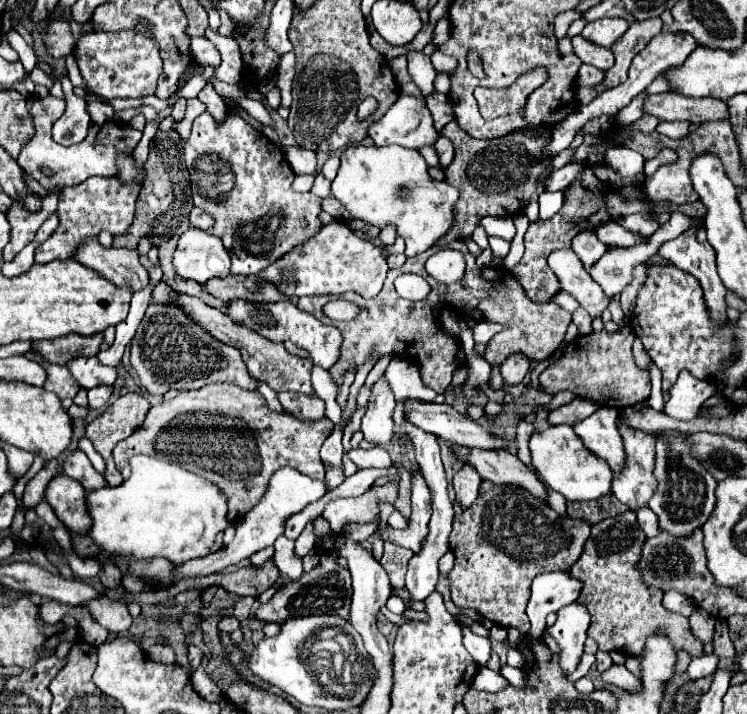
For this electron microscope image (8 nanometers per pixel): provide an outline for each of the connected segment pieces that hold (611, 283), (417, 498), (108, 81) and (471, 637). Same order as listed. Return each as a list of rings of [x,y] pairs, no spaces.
[[[666,224],[656,230],[646,244],[638,244],[632,248],[610,248],[592,268],[590,276],[602,286],[604,294],[608,298],[618,296],[632,280],[632,270],[656,254],[662,242],[670,240],[672,228],[666,228]]]
[[[420,472],[412,478],[412,514],[408,518],[408,526],[404,530],[396,530],[386,526],[380,530],[382,540],[390,540],[396,546],[408,548],[414,554],[420,552],[422,542],[428,536],[428,520],[430,520],[430,490],[426,488],[426,482]]]
[[[144,30],[120,32],[84,32],[76,46],[74,58],[90,92],[104,98],[142,98],[156,92],[156,80],[162,74],[162,60],[158,46]]]
[[[454,616],[454,618],[456,618],[456,622],[460,622],[462,628],[464,628],[464,646],[466,646],[466,650],[472,654],[472,658],[478,662],[478,666],[486,666],[486,662],[488,662],[488,658],[490,658],[490,640],[478,636],[478,634],[474,634],[474,632],[470,630],[470,626],[468,626],[466,622],[462,622],[458,616]]]

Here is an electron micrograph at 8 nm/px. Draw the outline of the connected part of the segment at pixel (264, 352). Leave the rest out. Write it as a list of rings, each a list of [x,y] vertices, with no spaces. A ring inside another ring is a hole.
[[[160,282],[154,292],[152,292],[152,300],[156,302],[172,302],[176,300],[176,304],[186,310],[202,328],[206,328],[214,338],[222,340],[224,344],[232,344],[236,348],[240,348],[242,356],[244,356],[244,362],[248,366],[248,372],[260,380],[260,382],[266,382],[272,390],[276,392],[282,392],[282,390],[292,390],[292,392],[300,392],[300,394],[308,394],[312,396],[314,394],[314,388],[312,388],[312,382],[310,382],[310,374],[312,374],[312,360],[310,358],[298,358],[298,356],[292,356],[286,352],[284,344],[272,344],[270,340],[264,340],[262,336],[256,336],[256,332],[252,332],[250,328],[244,328],[242,324],[232,324],[232,320],[226,318],[226,314],[222,314],[220,310],[204,304],[200,298],[194,298],[194,296],[188,296],[188,294],[176,294],[168,284]]]

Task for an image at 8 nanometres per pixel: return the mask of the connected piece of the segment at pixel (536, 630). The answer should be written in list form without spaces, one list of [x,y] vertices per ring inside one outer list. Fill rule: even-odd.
[[[552,572],[538,574],[532,584],[532,596],[528,602],[528,618],[530,618],[530,636],[538,638],[546,630],[546,616],[550,612],[560,610],[580,596],[580,580],[570,576],[570,572]]]

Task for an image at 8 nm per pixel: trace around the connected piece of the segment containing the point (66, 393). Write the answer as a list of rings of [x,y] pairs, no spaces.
[[[26,352],[28,360],[34,360],[38,364],[42,364],[42,368],[46,370],[46,382],[44,382],[44,390],[54,392],[60,400],[64,398],[74,398],[76,392],[80,390],[80,386],[76,384],[74,376],[68,372],[68,366],[58,366],[58,364],[48,364],[44,362],[44,358],[36,356],[34,352]]]

